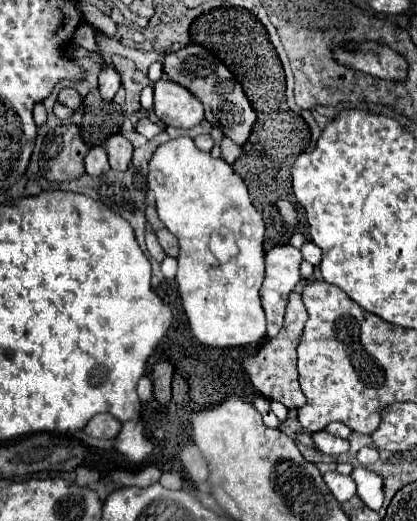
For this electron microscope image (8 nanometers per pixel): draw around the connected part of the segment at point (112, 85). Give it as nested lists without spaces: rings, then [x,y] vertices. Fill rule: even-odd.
[[[103,62],[103,68],[99,72],[99,90],[103,94],[103,100],[113,100],[119,88],[121,88],[121,72],[115,66]]]

